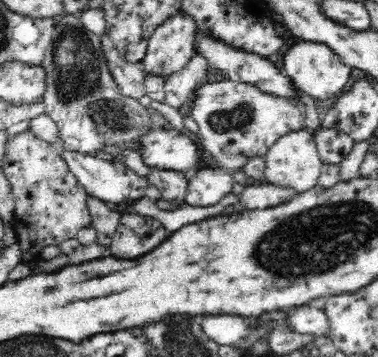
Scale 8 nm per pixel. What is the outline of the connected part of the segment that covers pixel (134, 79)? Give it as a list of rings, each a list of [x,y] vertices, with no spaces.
[[[107,35],[99,39],[102,42],[102,49],[106,52],[106,61],[112,70],[114,80],[117,81],[120,92],[125,96],[139,100],[146,93],[145,79],[147,73],[144,69],[144,62],[126,61]]]

